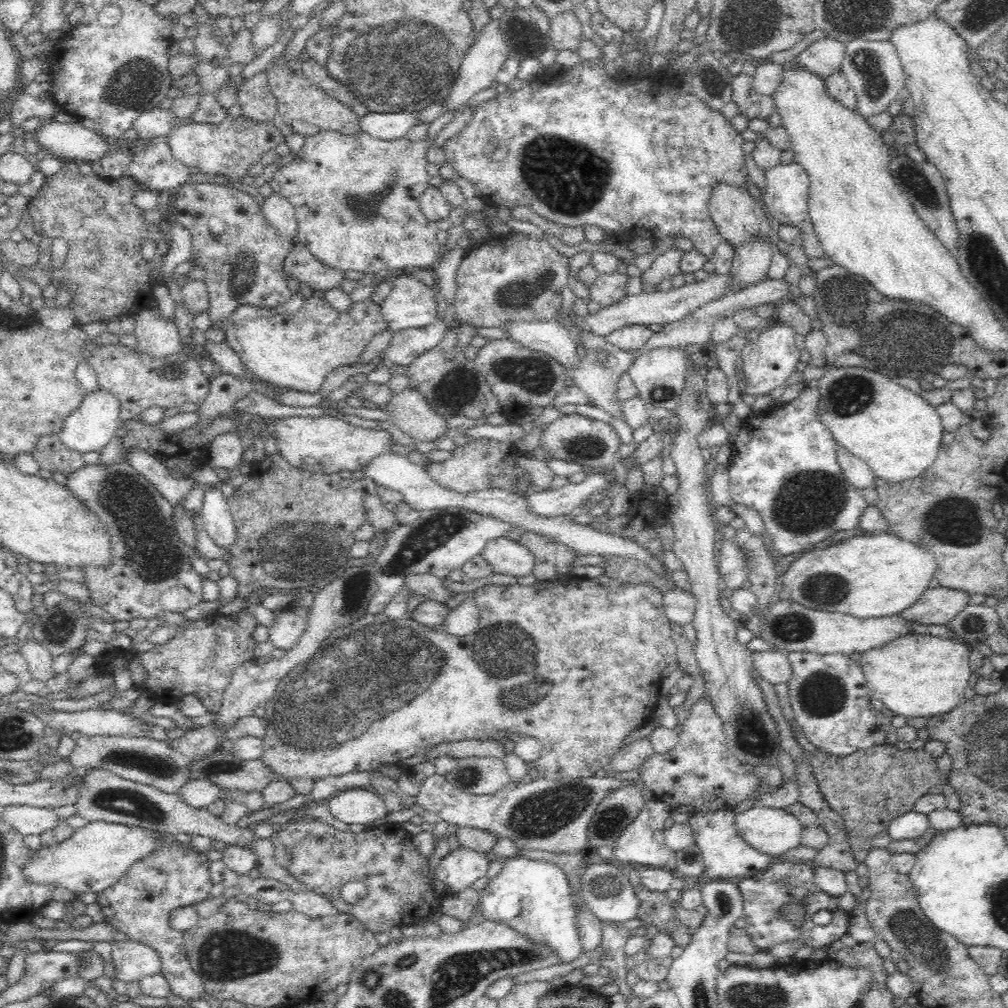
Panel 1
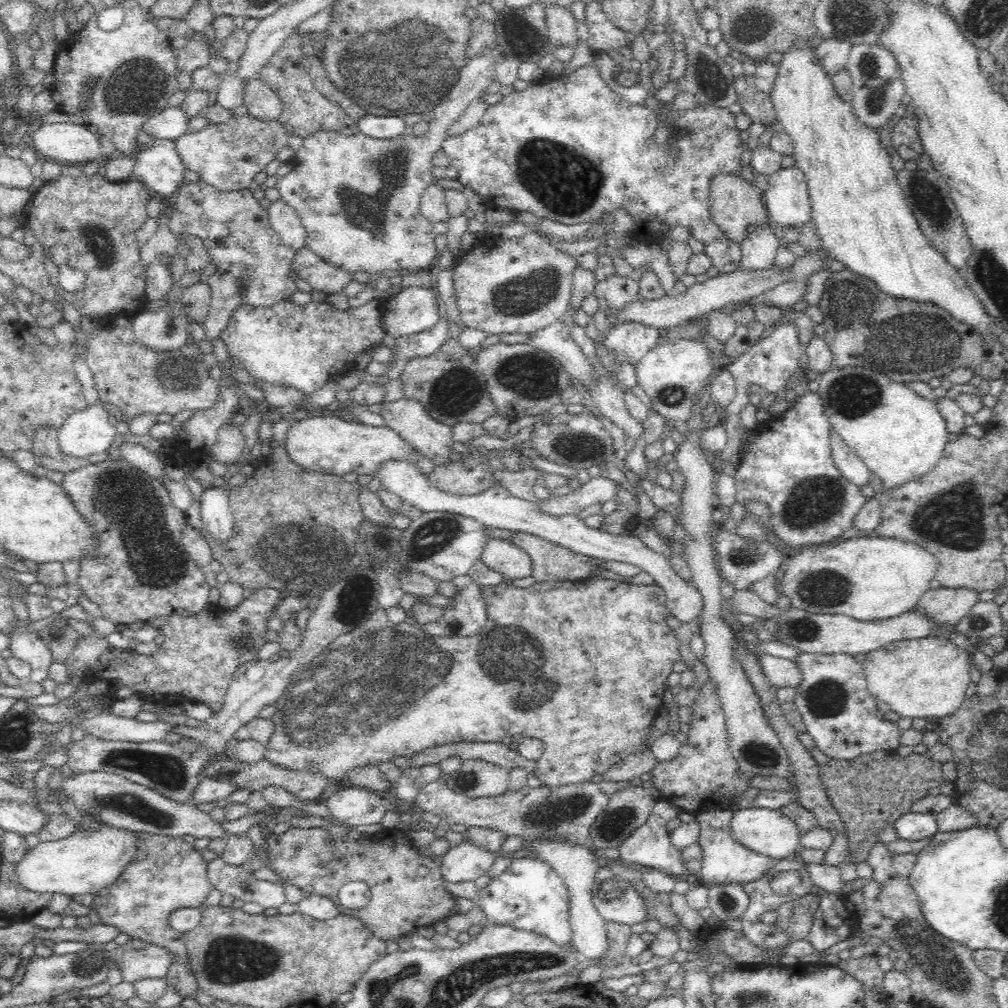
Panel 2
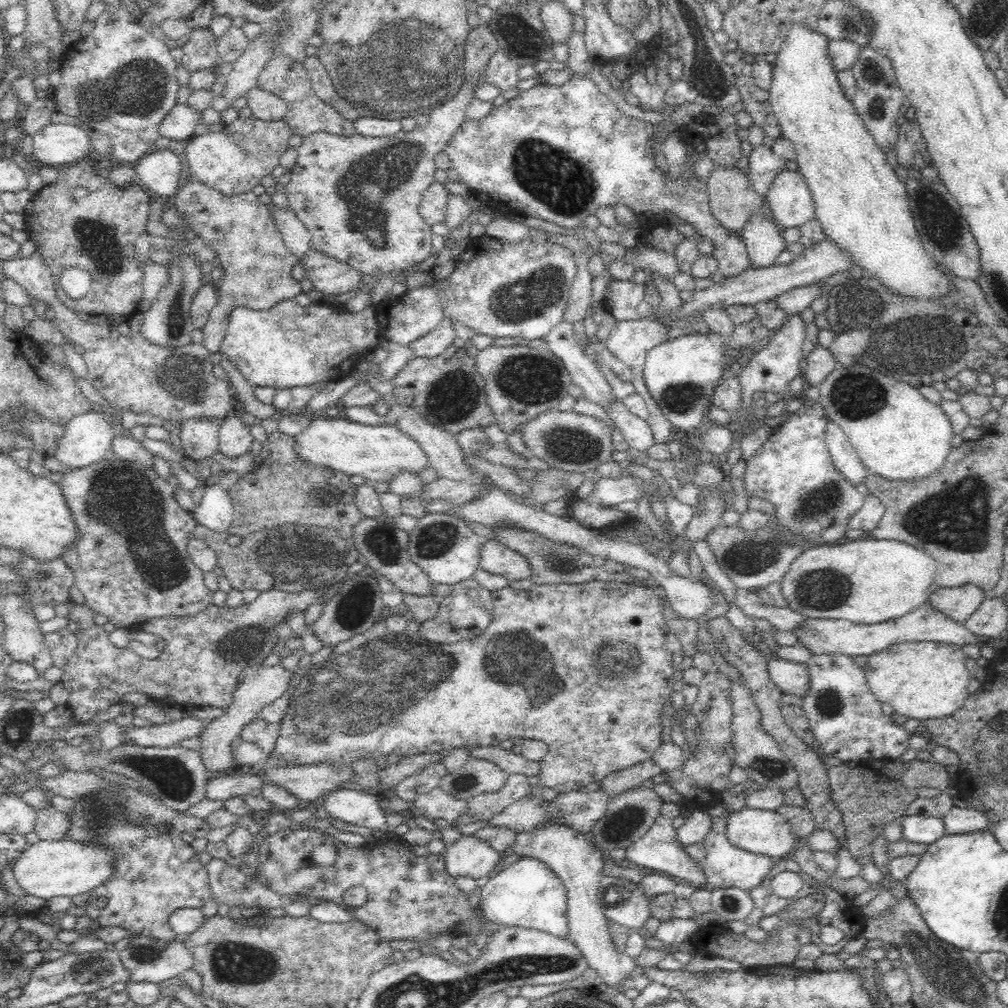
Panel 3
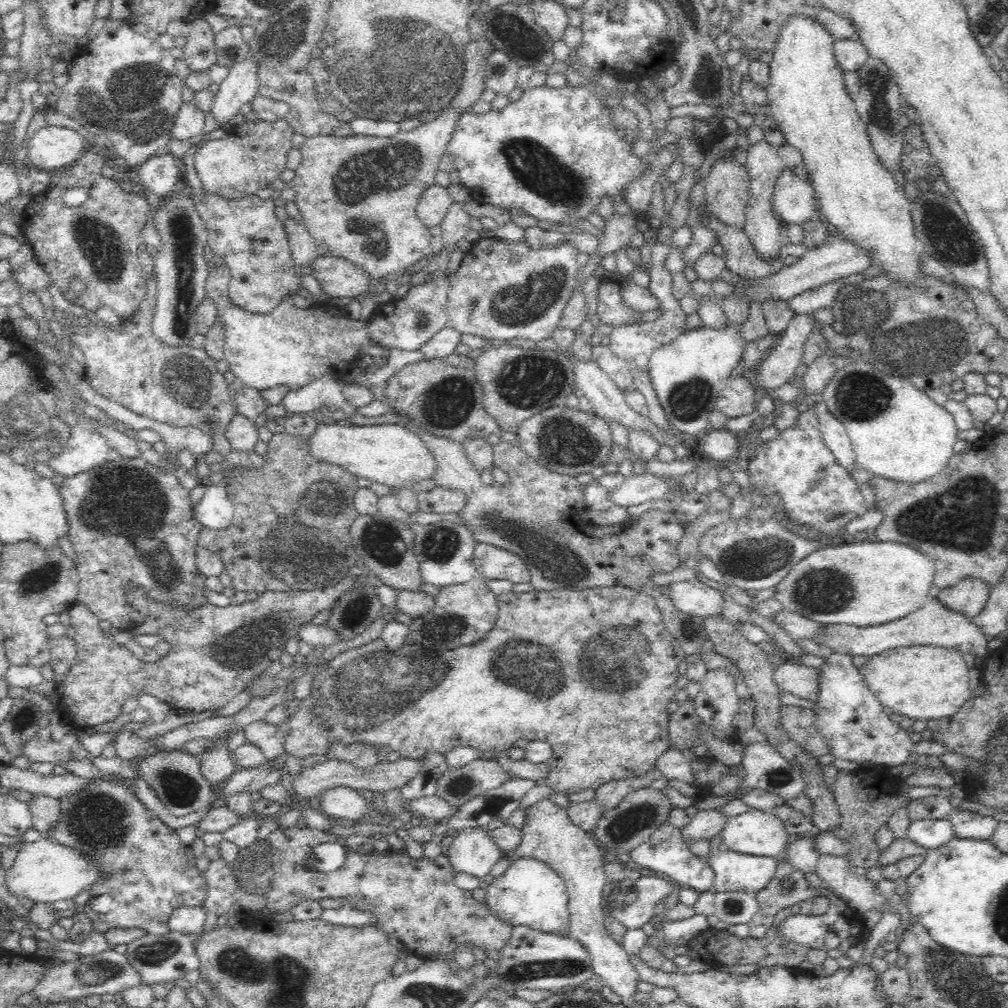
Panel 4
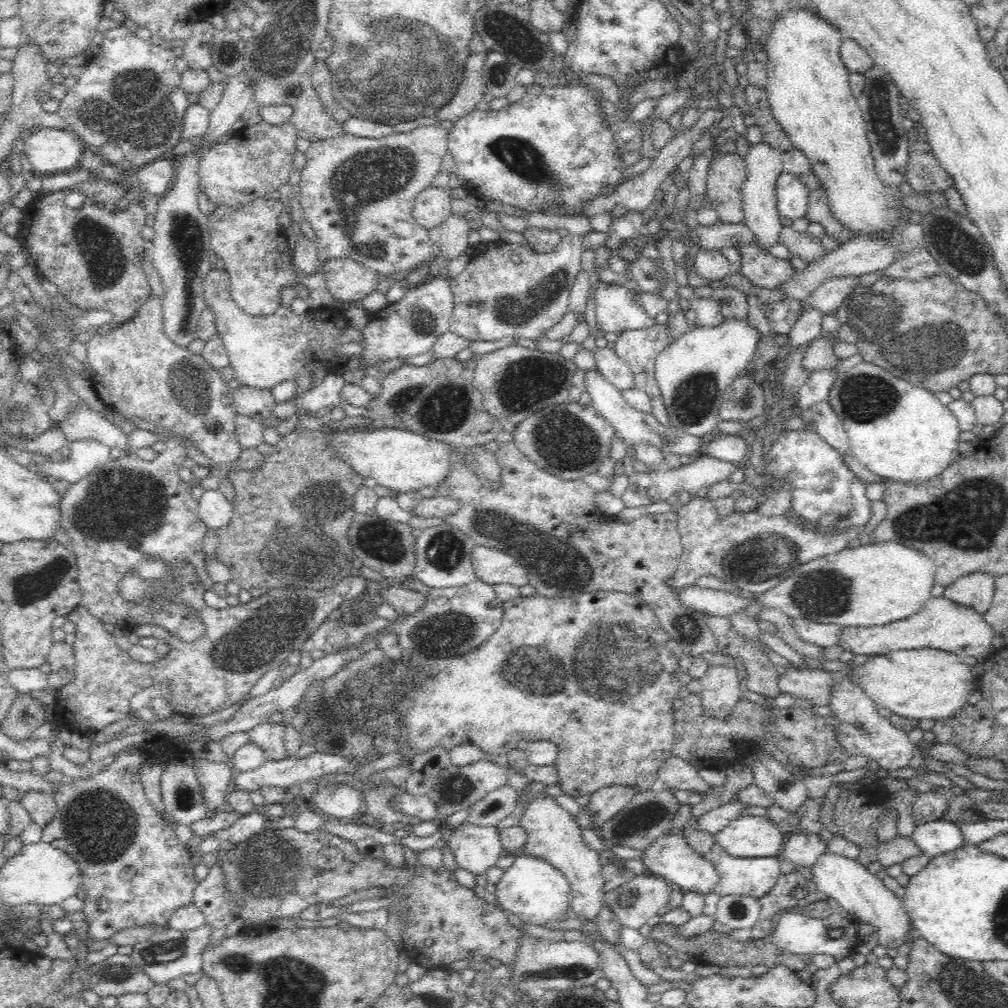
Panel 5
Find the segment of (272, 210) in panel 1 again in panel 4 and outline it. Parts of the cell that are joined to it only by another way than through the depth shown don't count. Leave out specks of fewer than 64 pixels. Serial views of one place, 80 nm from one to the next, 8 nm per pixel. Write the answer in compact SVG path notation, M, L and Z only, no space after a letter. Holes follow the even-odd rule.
M282 214L283 227L288 235L289 245L291 248L291 257L294 264L300 268L310 266L317 257L315 240L307 231L305 225L298 223L290 216Z

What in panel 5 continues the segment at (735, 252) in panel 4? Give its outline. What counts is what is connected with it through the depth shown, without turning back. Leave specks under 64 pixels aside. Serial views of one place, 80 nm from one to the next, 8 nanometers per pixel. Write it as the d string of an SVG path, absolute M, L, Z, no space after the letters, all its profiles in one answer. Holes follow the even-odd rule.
M744 245L739 249L742 255L740 273L758 288L781 289L797 271L788 258L772 257L760 246Z

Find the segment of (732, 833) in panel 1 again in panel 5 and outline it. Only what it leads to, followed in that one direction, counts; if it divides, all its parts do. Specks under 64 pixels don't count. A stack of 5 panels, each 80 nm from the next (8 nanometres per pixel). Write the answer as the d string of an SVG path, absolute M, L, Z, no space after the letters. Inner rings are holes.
M712 845L710 852L705 854L706 860L708 860L716 870L720 880L716 884L715 893L724 896L750 896L758 900L766 897L774 886L777 886L778 880L780 880L780 859L779 857L772 858L758 858L758 859L738 859L730 857L718 847L718 845Z

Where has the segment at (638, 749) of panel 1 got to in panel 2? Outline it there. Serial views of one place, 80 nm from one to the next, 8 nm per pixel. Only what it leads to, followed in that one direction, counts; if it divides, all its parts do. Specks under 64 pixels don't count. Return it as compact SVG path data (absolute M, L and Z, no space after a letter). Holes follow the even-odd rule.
M644 749L641 753L629 756L629 759L615 764L601 777L604 781L612 783L628 783L636 778L640 779L642 774L648 774L658 764L654 759L651 749Z

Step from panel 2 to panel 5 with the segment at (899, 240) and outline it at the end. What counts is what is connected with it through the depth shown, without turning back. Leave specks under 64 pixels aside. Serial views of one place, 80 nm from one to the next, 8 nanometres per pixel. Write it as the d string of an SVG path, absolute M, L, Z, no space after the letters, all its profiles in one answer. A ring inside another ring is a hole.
M796 7L790 8L785 16L780 16L778 17L778 20L774 20L768 39L769 40L766 40L766 43L761 47L761 49L766 51L766 55L768 55L768 60L765 62L765 65L767 66L767 85L765 86L765 89L773 117L784 129L784 132L788 135L788 138L790 138L795 148L800 149L812 163L814 170L813 174L818 176L820 182L822 182L822 186L824 186L824 189L828 191L827 197L834 216L844 226L851 228L860 236L866 236L868 234L884 234L886 230L902 228L907 220L902 218L901 221L898 221L901 205L898 205L898 199L894 199L894 197L889 194L889 189L877 178L876 171L874 170L874 159L872 158L869 141L867 140L868 129L865 127L862 109L859 107L857 99L851 91L851 86L849 83L850 72L845 65L845 62L842 61L841 48L844 38L842 37L840 30L833 24L830 24L827 20L824 20L822 17L820 17L816 11Z

